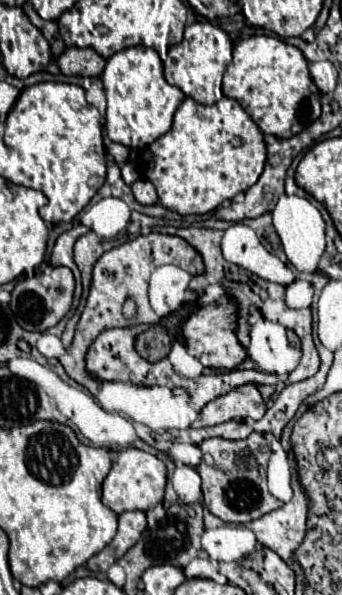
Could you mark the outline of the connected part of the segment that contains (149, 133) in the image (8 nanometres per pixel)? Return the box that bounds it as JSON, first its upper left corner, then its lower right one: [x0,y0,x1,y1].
[102,47,184,147]

